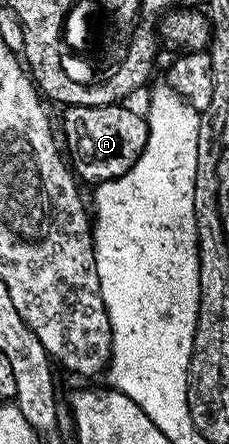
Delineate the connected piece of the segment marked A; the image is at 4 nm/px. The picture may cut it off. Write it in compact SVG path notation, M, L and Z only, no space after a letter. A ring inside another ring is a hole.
M124 103L114 105L69 105L63 110L64 137L62 133L62 145L66 150L67 160L70 162L75 176L81 182L112 181L115 177L126 175L126 171L130 171L130 167L134 167L134 163L142 155L148 138L148 122L141 114L139 117L134 110L127 109L126 106L127 104Z

